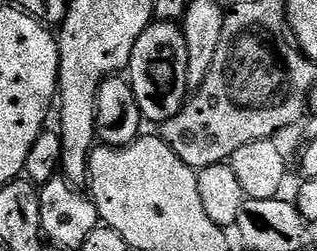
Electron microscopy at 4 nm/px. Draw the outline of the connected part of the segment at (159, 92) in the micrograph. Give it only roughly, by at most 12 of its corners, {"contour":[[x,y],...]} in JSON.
{"contour":[[153,21],[126,77],[142,116],[162,124],[190,94],[186,36]]}

